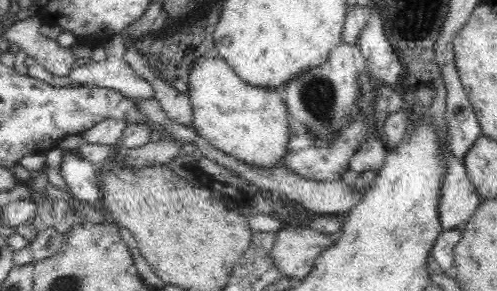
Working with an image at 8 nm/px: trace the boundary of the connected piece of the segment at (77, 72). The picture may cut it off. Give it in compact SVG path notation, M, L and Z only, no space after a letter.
M121 33L114 34L106 43L108 57L87 65L73 65L68 76L76 86L95 85L117 90L130 99L155 99L154 88L140 77L124 59L128 43Z

